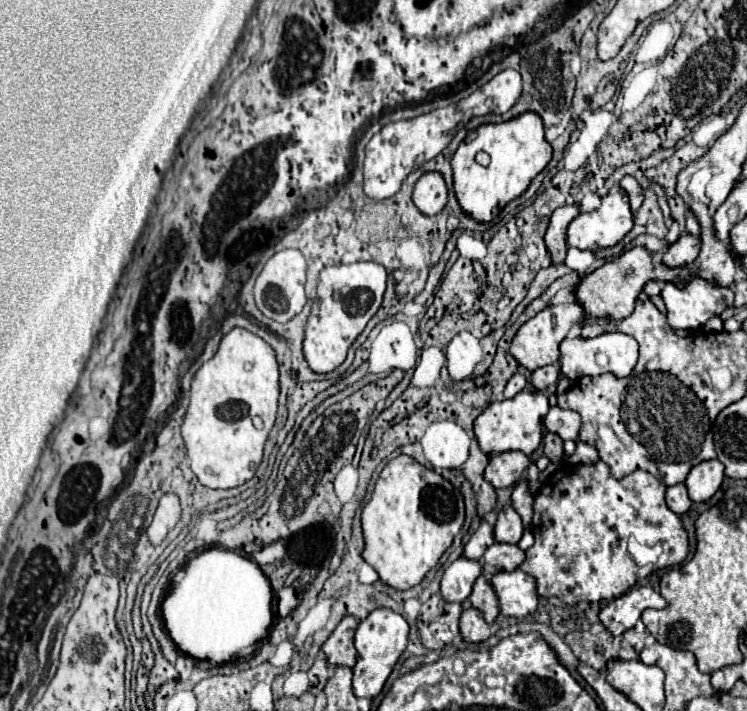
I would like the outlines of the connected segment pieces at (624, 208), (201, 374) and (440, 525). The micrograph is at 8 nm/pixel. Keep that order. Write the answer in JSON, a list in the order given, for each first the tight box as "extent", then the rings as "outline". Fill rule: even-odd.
[{"extent":[567,190,633,250],"outline":[[[623,190],[607,194],[601,208],[593,212],[581,212],[567,230],[567,246],[579,250],[609,248],[623,240],[623,236],[633,228],[633,212],[629,208],[629,198]]]},{"extent":[181,328,279,490],"outline":[[[233,328],[223,336],[217,354],[207,360],[195,374],[191,382],[191,402],[185,412],[181,434],[191,460],[191,470],[197,480],[213,490],[229,490],[245,484],[253,478],[257,466],[263,458],[263,446],[277,418],[277,398],[279,398],[279,370],[273,348],[259,336]]]},{"extent":[361,454,465,590],"outline":[[[401,454],[381,470],[361,520],[365,562],[377,570],[385,584],[397,590],[409,590],[425,578],[461,532],[465,504],[461,492],[449,480],[421,466],[411,456]]]}]

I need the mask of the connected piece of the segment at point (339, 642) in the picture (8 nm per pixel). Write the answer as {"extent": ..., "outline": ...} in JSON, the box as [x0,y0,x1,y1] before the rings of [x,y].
{"extent":[321,614,359,668],"outline":[[[347,614],[337,628],[333,630],[333,634],[325,640],[325,644],[321,646],[321,650],[327,654],[327,660],[335,666],[349,666],[353,668],[357,662],[357,650],[353,646],[353,634],[357,628],[359,620],[351,614]]]}

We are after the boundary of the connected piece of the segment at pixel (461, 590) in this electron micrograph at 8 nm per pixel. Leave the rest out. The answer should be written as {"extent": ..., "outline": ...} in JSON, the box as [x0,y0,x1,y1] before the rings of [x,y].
{"extent":[441,556,483,602],"outline":[[[465,556],[457,558],[449,564],[441,578],[441,596],[447,602],[463,602],[469,598],[475,580],[483,574],[483,566],[479,560],[469,560]]]}

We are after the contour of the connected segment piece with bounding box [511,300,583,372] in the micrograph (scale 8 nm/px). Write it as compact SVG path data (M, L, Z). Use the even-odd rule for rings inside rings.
M573 300L573 302L567 302L567 304L557 304L557 306L547 306L543 308L537 316L533 316L531 320L527 320L519 332L515 334L513 342L511 342L511 354L513 358L525 366L527 370L537 370L541 366L547 366L547 364L555 364L559 360L559 344L561 340L567 336L569 328L573 324L579 324L583 318L583 306Z

